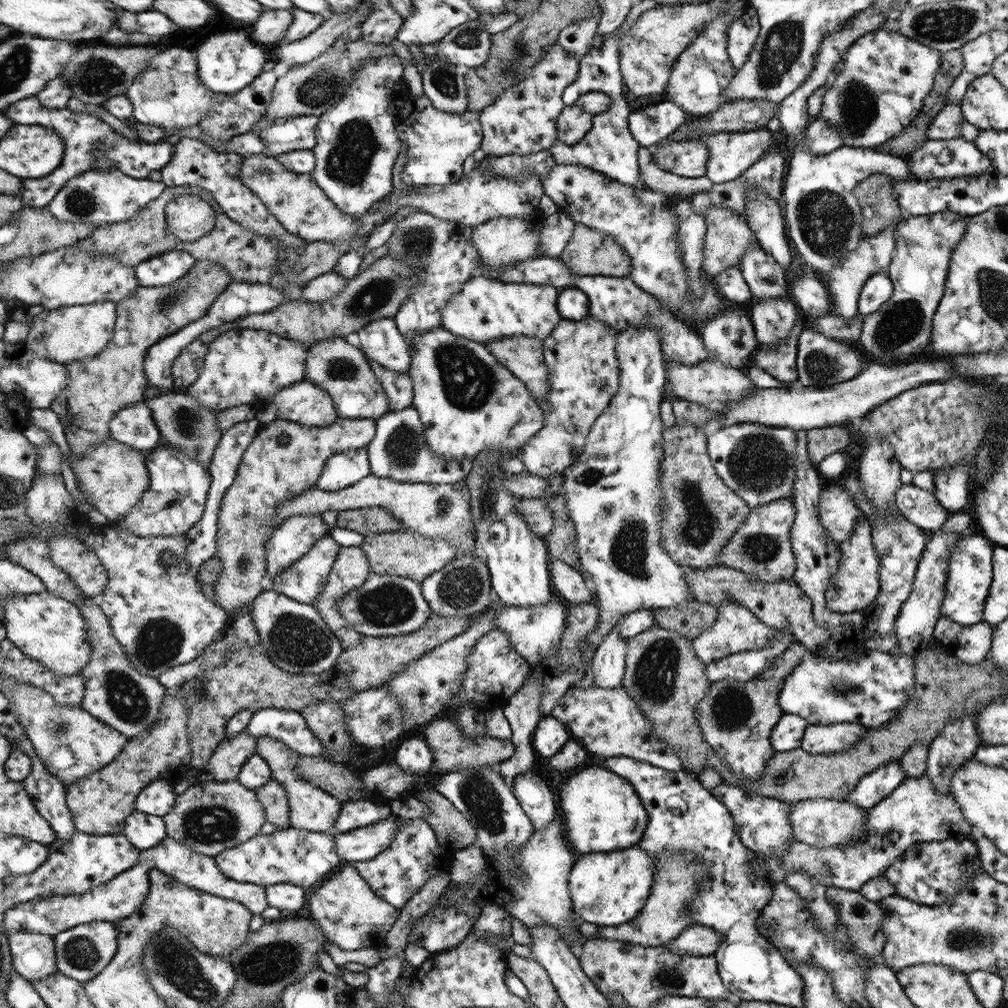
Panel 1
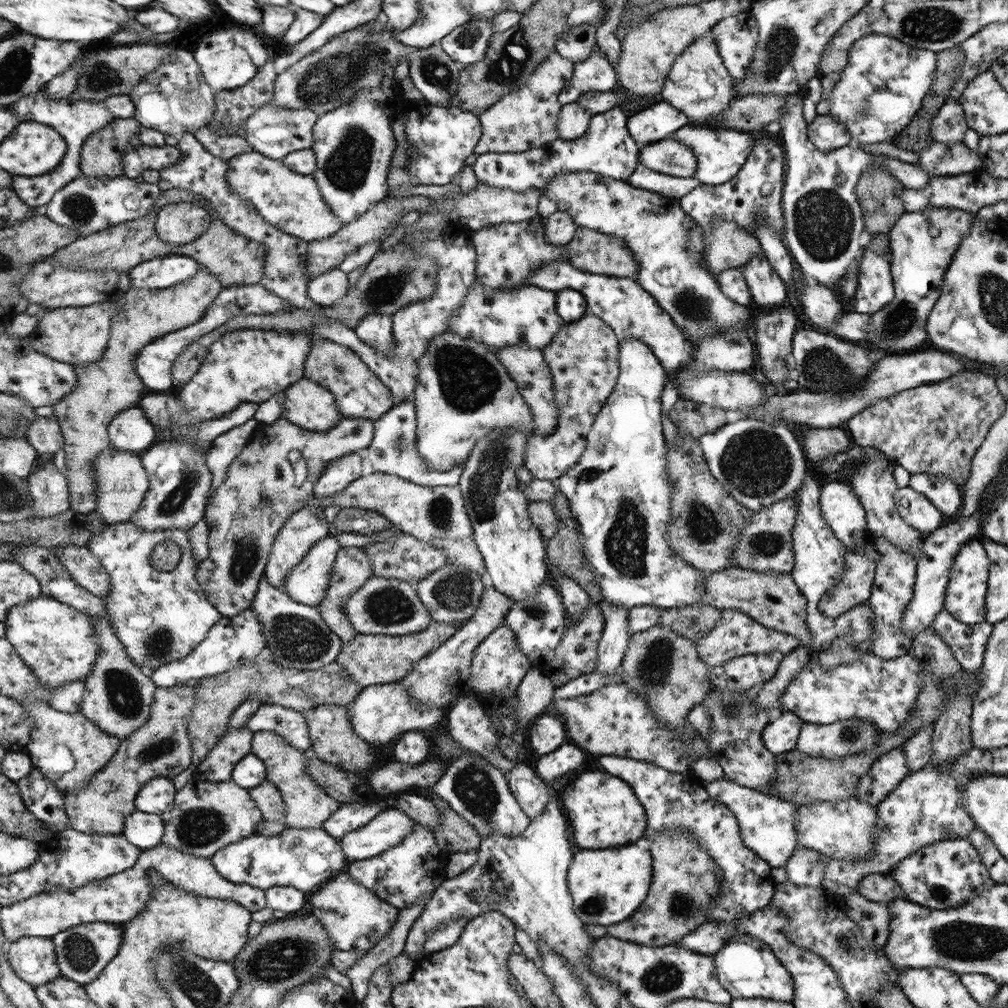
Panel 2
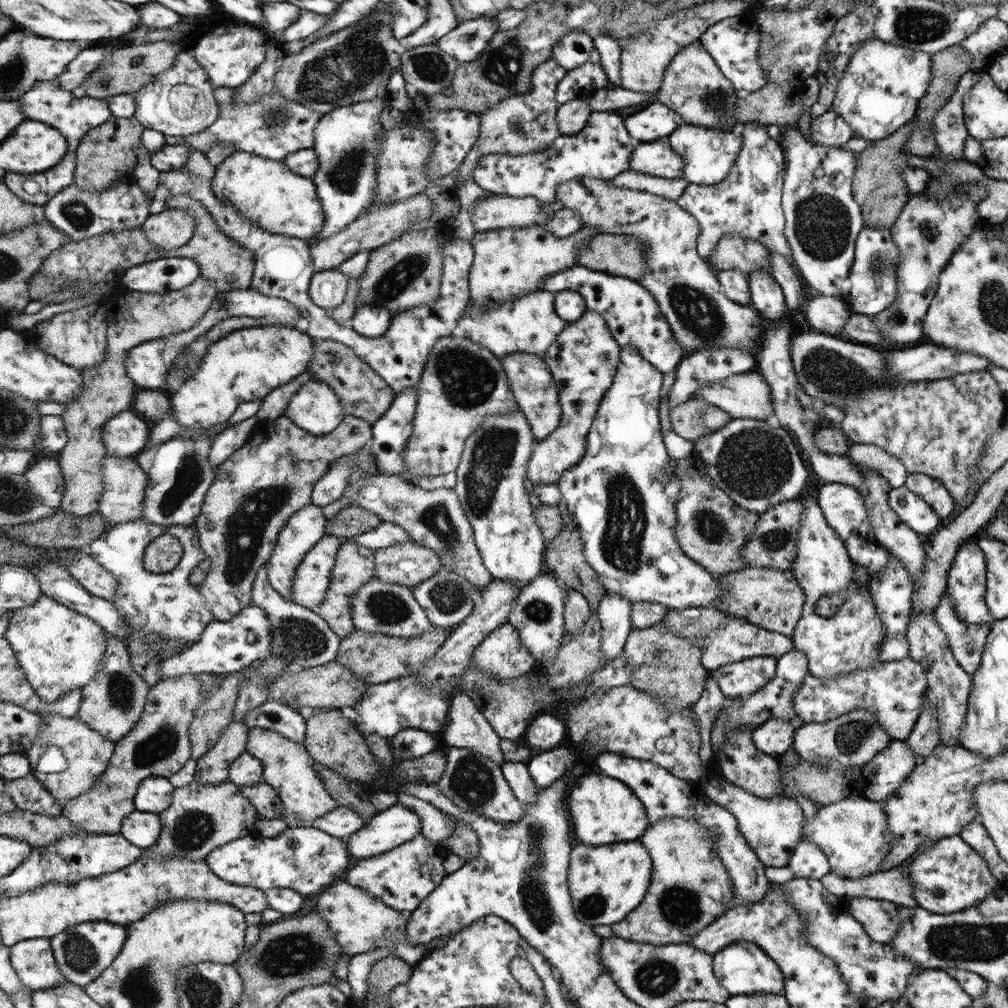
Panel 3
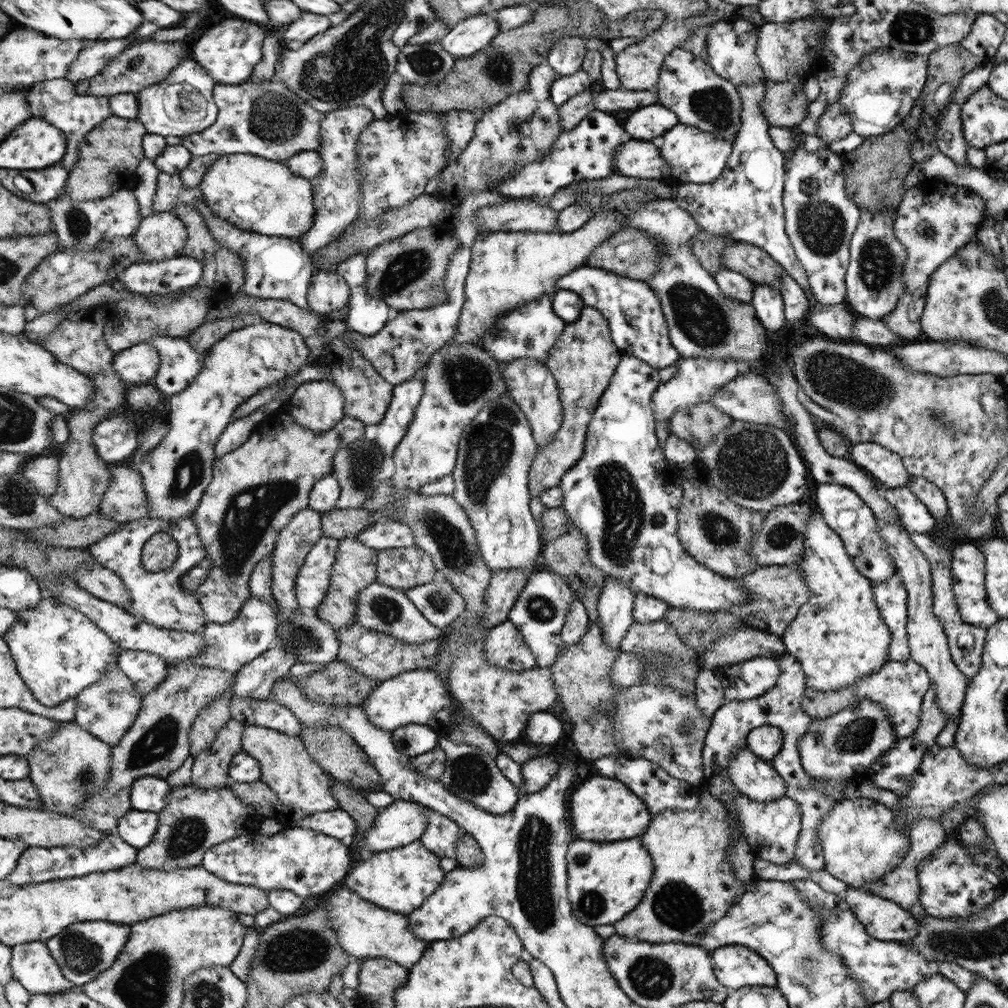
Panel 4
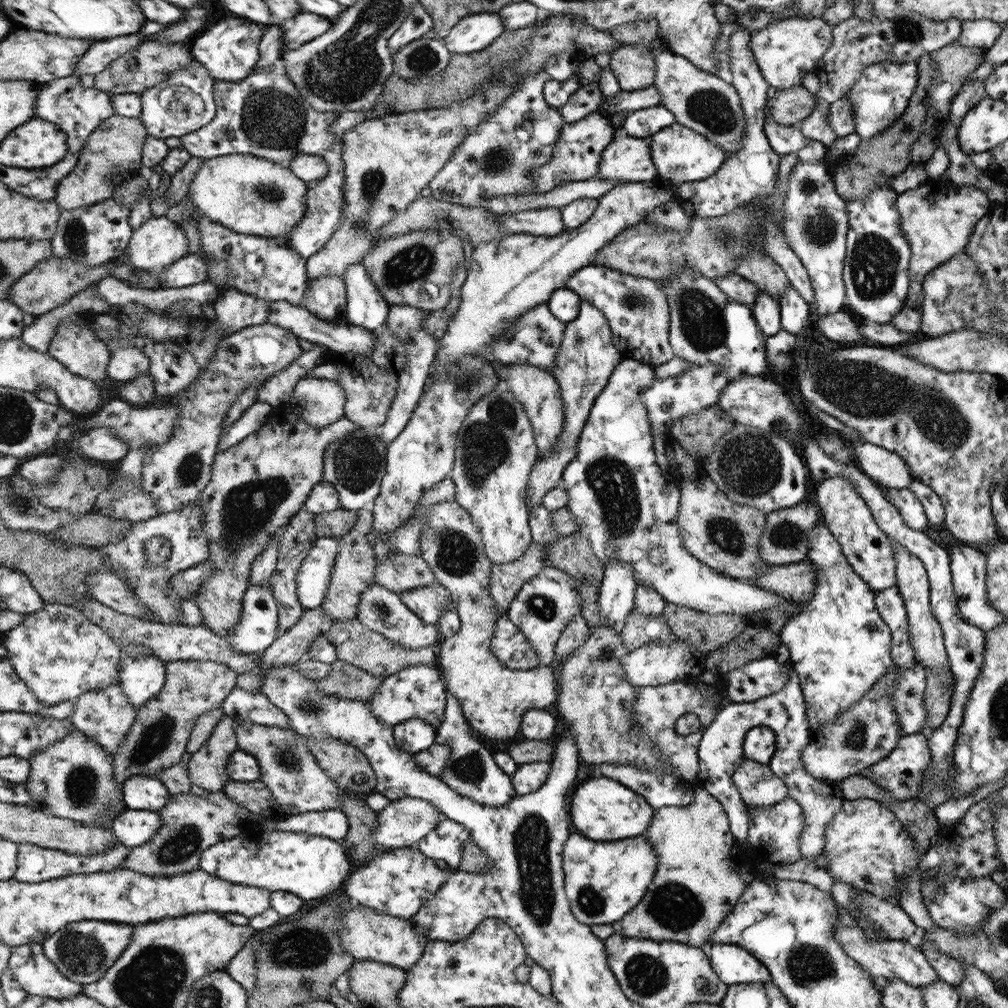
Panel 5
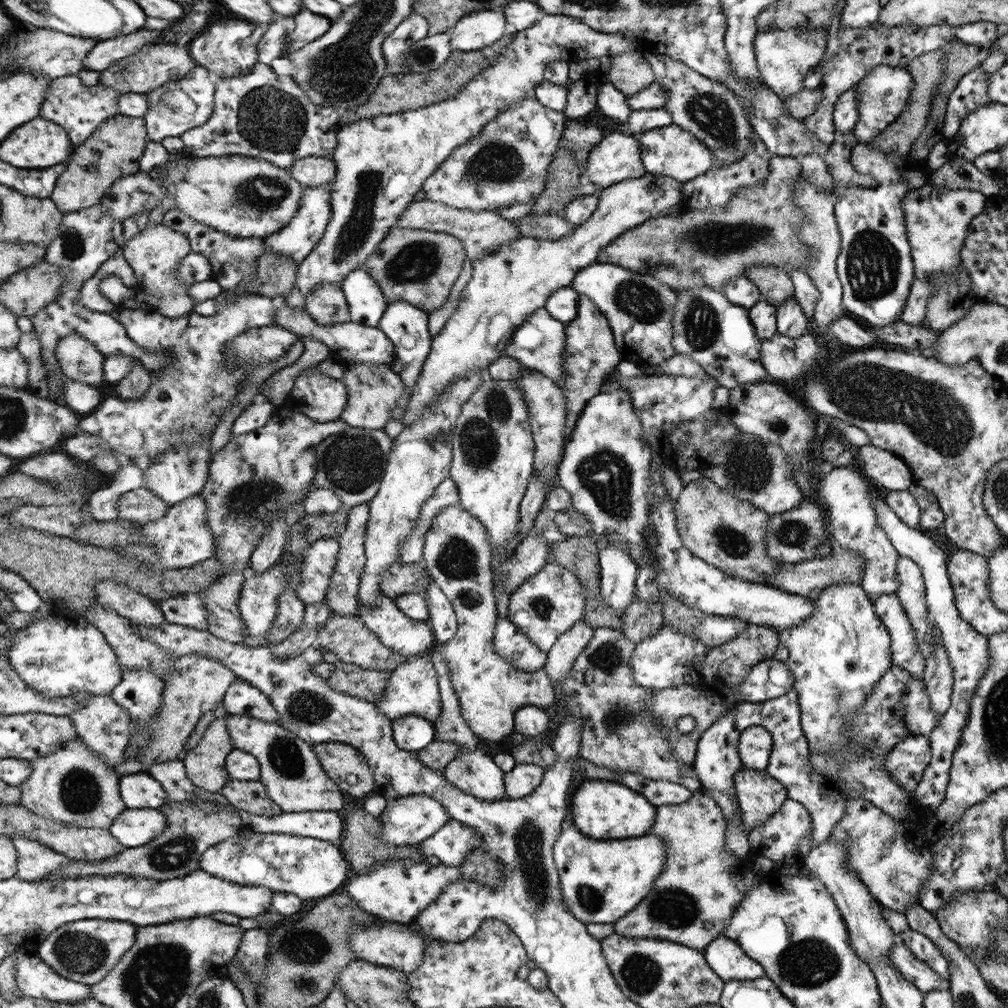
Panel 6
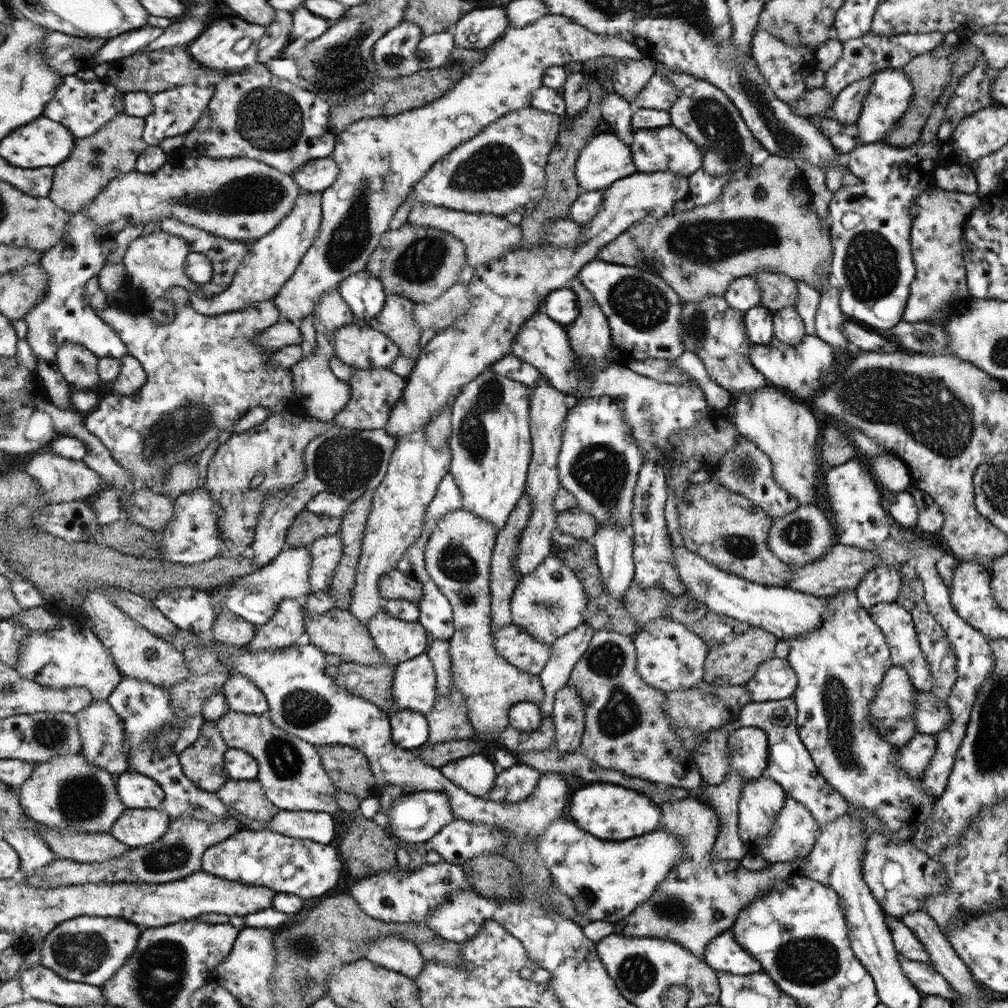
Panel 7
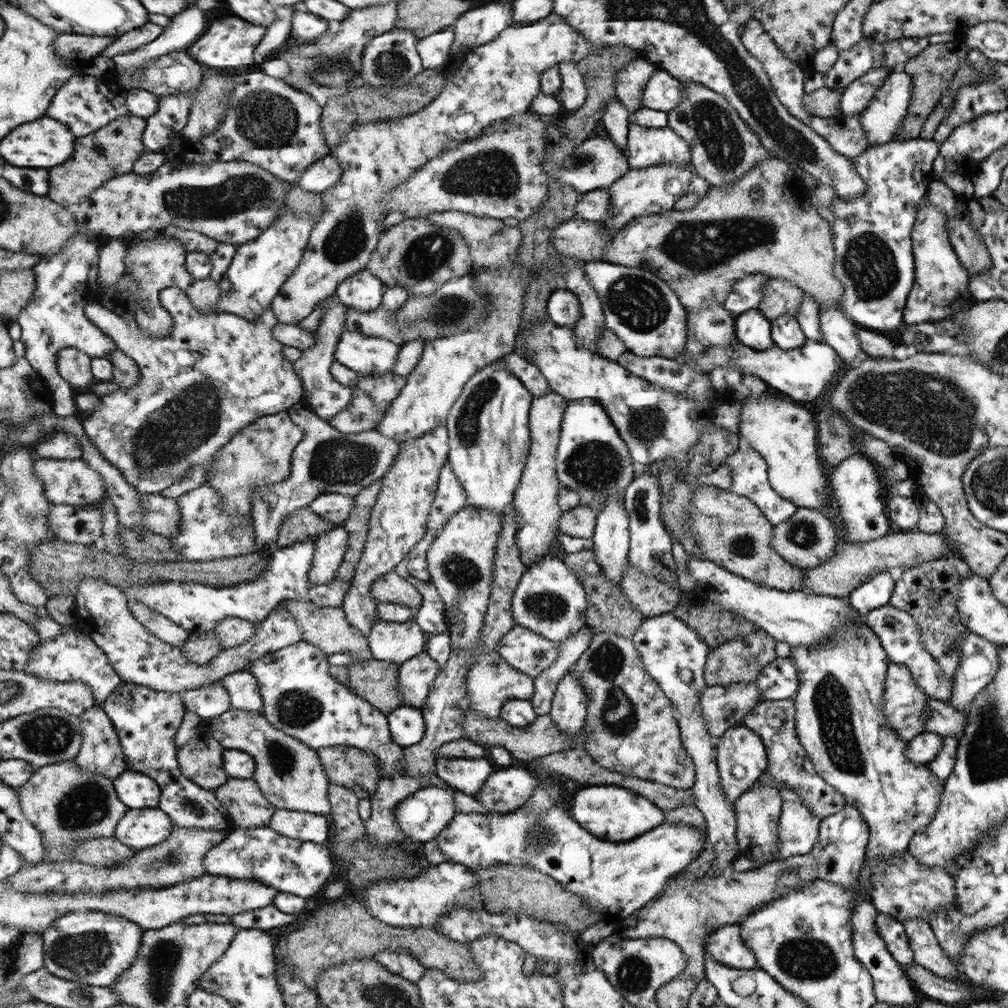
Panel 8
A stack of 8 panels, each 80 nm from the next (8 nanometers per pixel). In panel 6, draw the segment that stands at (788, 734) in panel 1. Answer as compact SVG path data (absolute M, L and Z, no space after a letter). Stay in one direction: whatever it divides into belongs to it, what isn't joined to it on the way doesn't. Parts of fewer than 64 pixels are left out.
M751 726L743 730L738 738L739 770L768 769L774 745L772 734L764 726Z

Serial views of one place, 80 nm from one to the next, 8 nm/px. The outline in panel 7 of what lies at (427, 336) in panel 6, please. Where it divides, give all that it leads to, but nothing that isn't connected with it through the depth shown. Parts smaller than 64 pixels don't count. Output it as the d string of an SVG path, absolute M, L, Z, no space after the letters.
M389 294L385 297L385 306L376 316L378 329L388 335L400 347L401 355L414 357L421 353L421 328L413 320L414 302L404 295Z

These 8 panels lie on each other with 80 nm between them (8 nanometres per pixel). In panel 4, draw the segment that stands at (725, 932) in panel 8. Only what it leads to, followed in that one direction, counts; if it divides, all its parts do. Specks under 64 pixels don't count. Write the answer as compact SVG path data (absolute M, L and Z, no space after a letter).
M742 946L740 956L714 956L713 970L718 970L718 978L726 982L730 991L746 987L776 987L777 973L770 963L757 953L756 966L746 966L750 958L754 958L754 951Z

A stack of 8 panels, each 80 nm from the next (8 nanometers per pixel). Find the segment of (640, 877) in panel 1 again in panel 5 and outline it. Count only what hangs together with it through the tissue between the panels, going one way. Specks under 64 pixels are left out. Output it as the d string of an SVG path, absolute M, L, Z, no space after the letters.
M574 830L564 844L565 891L570 899L573 914L586 925L612 924L628 914L645 896L652 884L658 866L653 844L643 836L625 838L616 842L594 842Z

